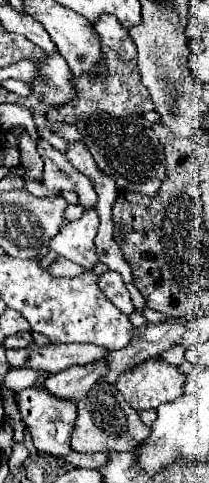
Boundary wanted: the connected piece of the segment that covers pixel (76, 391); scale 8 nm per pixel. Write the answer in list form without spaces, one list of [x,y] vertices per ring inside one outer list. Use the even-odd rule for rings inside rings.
[[[99,359],[87,365],[71,365],[65,371],[51,375],[45,381],[45,387],[57,397],[79,401],[101,377],[107,375],[109,365],[105,361],[107,359]]]

